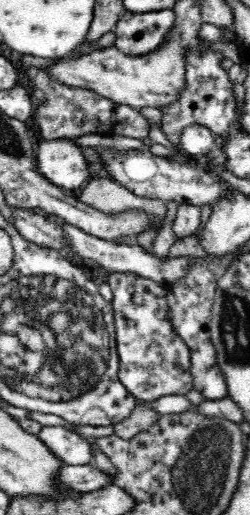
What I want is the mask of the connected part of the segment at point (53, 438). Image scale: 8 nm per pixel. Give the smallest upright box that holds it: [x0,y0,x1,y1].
[38,426,96,465]

